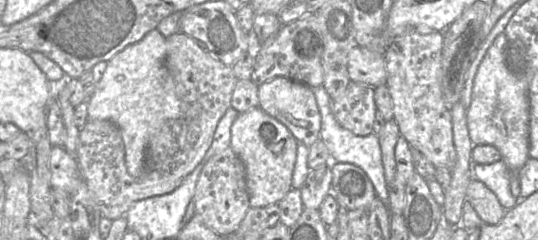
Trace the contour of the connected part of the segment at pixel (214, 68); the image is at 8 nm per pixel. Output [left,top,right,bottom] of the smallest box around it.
[76,32,238,220]

